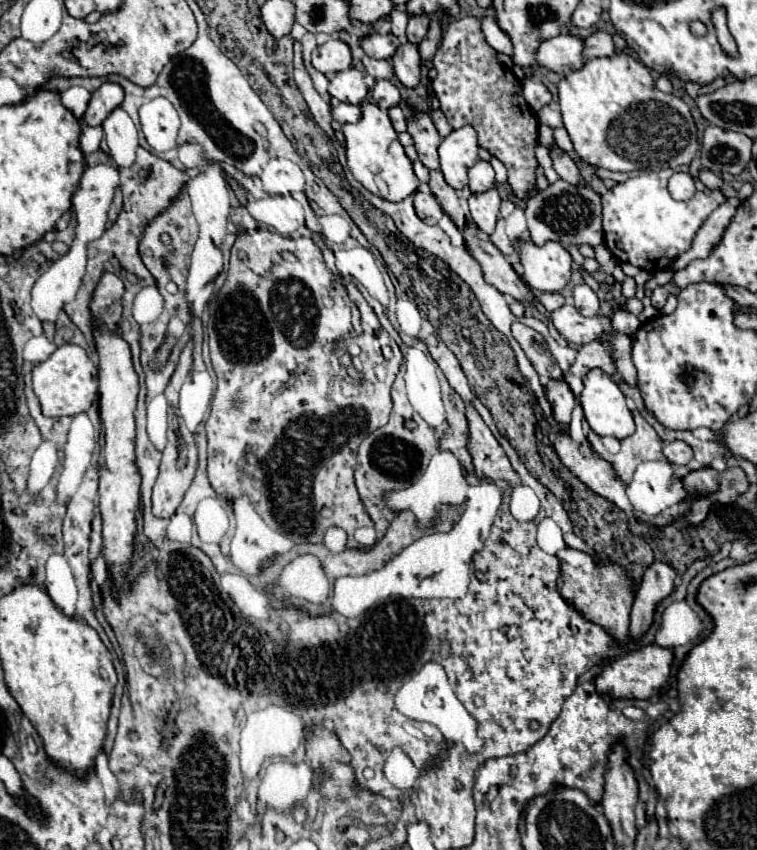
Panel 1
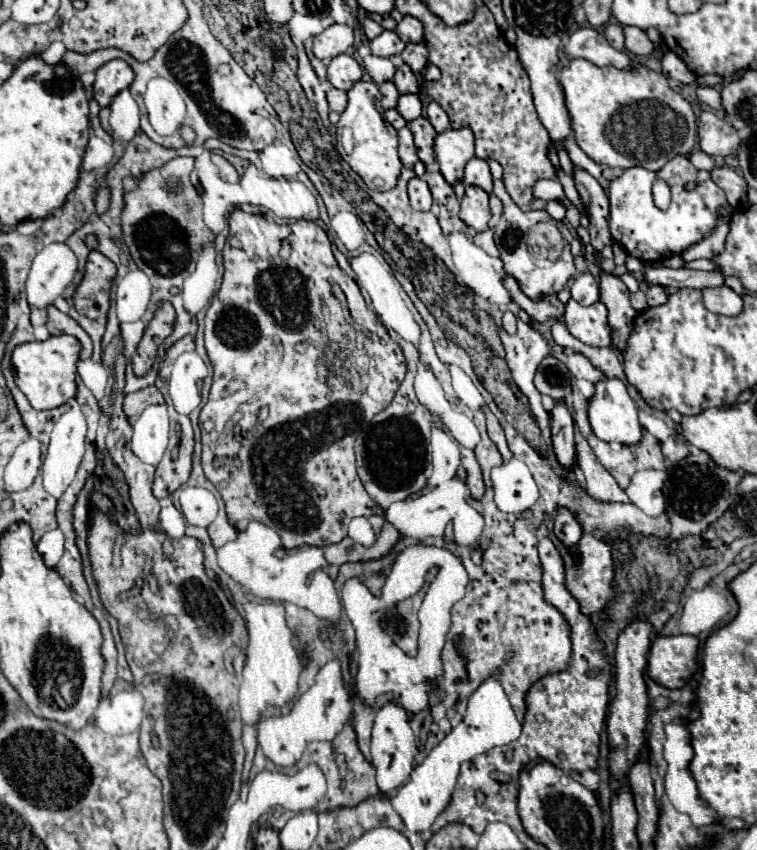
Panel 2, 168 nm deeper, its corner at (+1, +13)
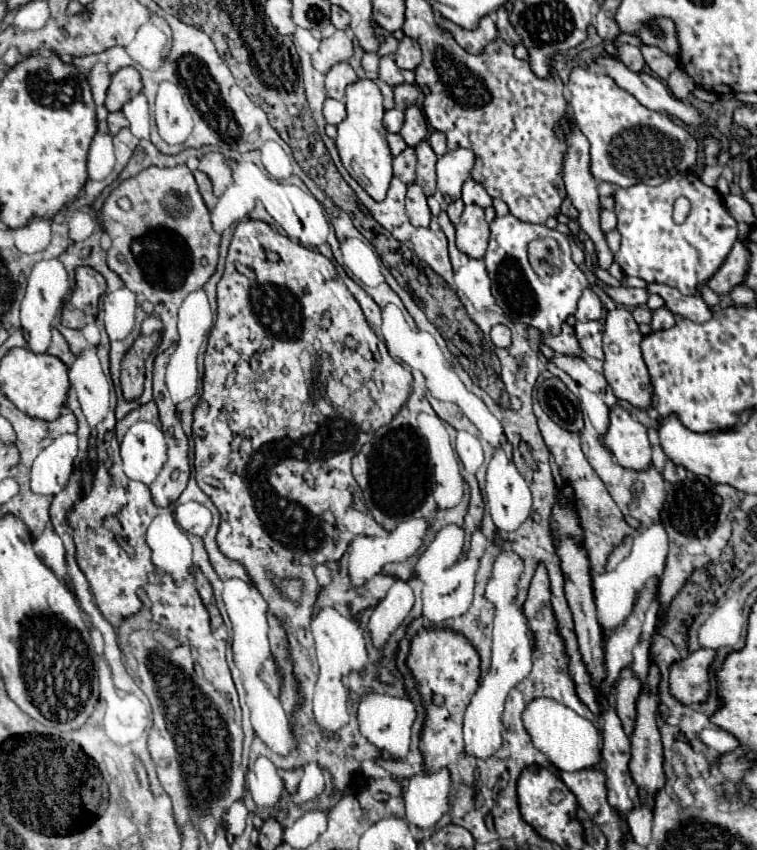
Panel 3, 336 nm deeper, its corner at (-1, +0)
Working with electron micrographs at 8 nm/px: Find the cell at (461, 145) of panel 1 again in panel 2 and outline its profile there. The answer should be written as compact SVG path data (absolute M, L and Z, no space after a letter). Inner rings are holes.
M469 128L447 130L435 138L435 156L441 166L441 174L449 184L463 180L465 164L475 156L473 132Z

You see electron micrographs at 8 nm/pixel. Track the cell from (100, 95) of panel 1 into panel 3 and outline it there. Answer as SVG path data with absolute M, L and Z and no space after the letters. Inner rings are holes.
M123 67L111 77L105 107L107 111L119 111L129 99L141 93L141 75L135 67Z

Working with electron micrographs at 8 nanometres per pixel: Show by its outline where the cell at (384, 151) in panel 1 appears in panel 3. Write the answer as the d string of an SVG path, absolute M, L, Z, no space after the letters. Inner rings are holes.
M359 79L347 87L345 99L347 119L337 125L339 135L335 139L341 163L349 175L367 191L367 195L371 195L375 201L383 201L393 179L393 153L387 145L387 131L383 127L383 95L371 79Z

